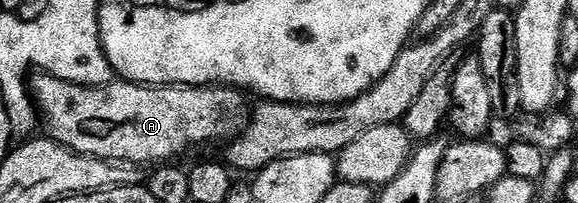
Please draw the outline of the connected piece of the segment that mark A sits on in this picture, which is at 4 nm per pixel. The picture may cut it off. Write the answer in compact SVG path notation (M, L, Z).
M37 73L34 76L34 79L33 76L31 79L31 99L43 124L43 131L45 127L44 134L80 155L108 159L115 163L157 165L162 161L176 160L173 158L183 154L188 147L201 147L204 143L225 145L248 127L251 118L251 103L244 99L246 96L238 88L228 85L155 87L114 81L106 83L103 87L81 87L54 75Z

